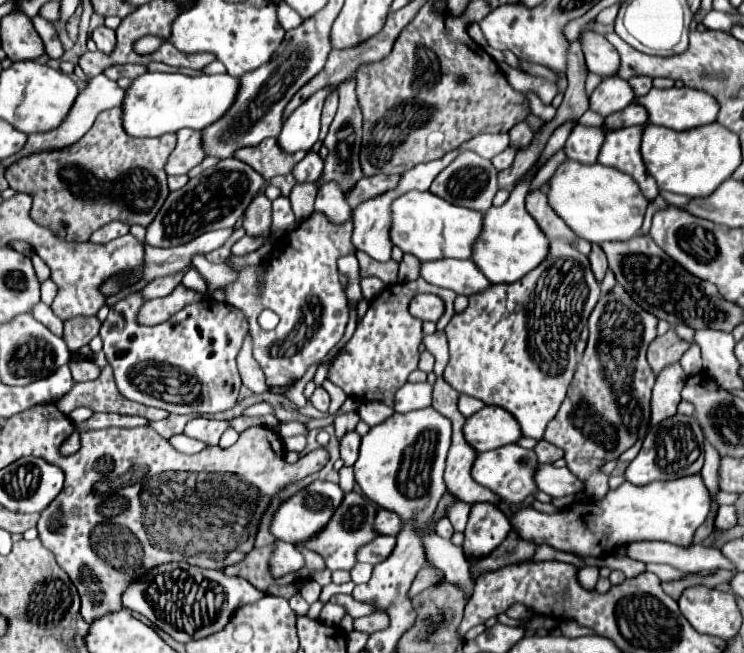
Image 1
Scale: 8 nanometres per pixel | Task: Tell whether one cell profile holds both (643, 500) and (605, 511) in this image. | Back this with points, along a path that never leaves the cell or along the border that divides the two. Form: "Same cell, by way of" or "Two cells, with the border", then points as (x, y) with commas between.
Same cell, by way of (613, 506)

